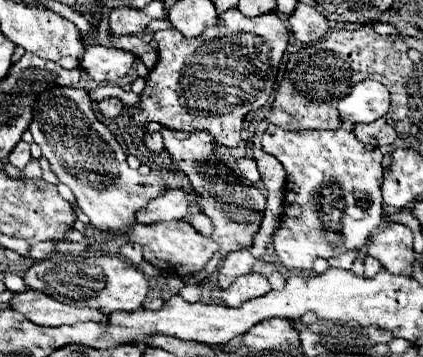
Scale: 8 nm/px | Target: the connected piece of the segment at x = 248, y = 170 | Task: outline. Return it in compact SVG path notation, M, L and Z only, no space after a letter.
M241 158L239 160L239 166L241 166L241 174L251 180L251 182L257 182L259 180L259 174L257 174L257 168L255 168L255 162L249 160L249 158Z

